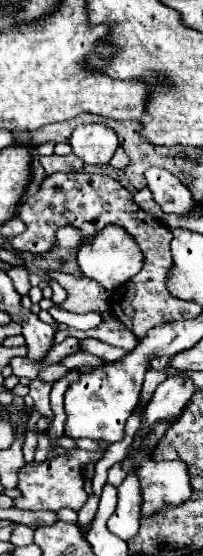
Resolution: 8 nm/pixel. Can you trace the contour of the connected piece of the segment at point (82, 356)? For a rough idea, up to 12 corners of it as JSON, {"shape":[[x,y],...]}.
{"shape":[[78,351],[62,359],[58,365],[100,367],[108,361]]}

